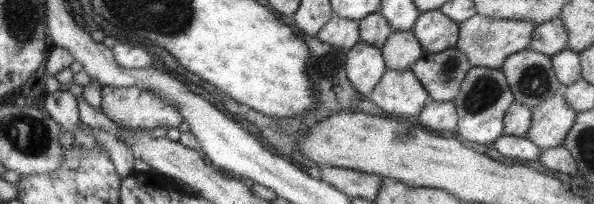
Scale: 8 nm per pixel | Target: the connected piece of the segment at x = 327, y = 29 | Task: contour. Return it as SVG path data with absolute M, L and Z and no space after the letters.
M332 17L318 31L317 38L334 48L350 50L359 40L358 22Z

